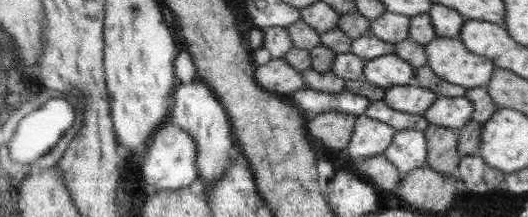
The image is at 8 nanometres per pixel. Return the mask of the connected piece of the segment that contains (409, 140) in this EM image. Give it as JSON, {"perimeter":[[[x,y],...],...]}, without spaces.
{"perimeter":[[[419,130],[396,132],[392,143],[383,154],[398,168],[402,178],[412,169],[424,167],[427,158],[427,141],[424,132]]]}

